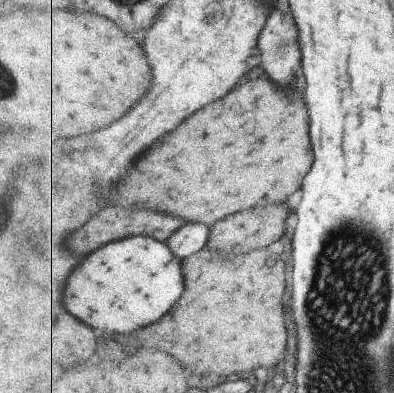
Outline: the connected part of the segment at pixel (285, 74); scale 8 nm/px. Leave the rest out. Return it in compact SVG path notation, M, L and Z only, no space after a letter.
M277 6L273 20L269 20L265 28L265 36L261 36L261 54L265 72L271 74L281 88L295 84L295 72L301 64L301 52L295 38L297 32L285 22Z

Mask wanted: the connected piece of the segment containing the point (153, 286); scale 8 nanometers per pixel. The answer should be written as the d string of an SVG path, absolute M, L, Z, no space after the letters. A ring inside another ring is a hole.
M131 236L121 242L109 244L97 252L93 252L73 278L69 280L69 288L65 292L65 304L73 316L93 324L93 328L103 332L117 332L117 334L131 334L137 328L149 326L165 316L183 296L185 292L185 273L183 261L173 254L172 248L166 242L149 238L149 236Z

